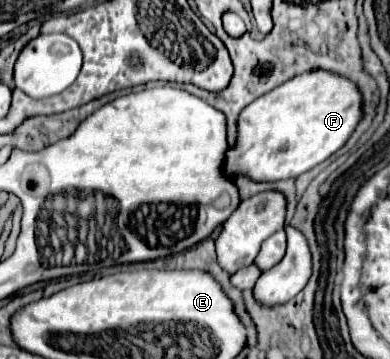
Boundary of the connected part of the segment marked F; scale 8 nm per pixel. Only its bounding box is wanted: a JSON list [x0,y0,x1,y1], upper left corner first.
[227,70,363,182]

